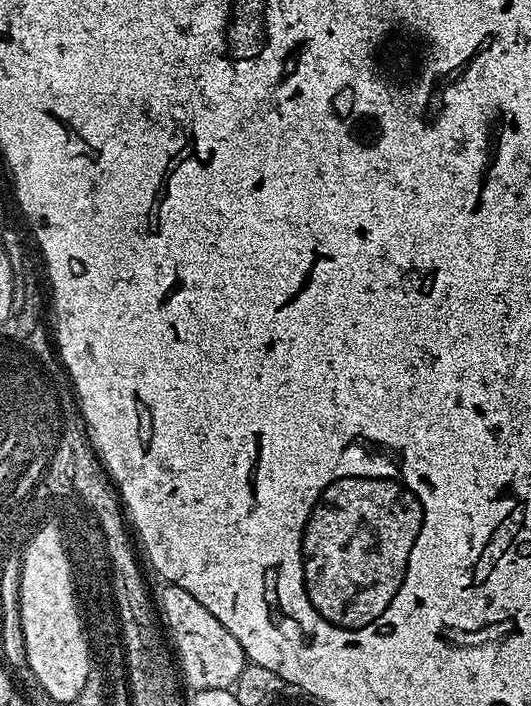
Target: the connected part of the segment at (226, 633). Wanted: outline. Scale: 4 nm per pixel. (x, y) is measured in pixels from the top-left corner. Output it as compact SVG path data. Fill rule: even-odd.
M165 583L158 596L158 616L166 629L167 639L174 649L174 660L185 685L192 690L222 690L232 688L238 674L242 674L246 657L238 638L182 586Z

